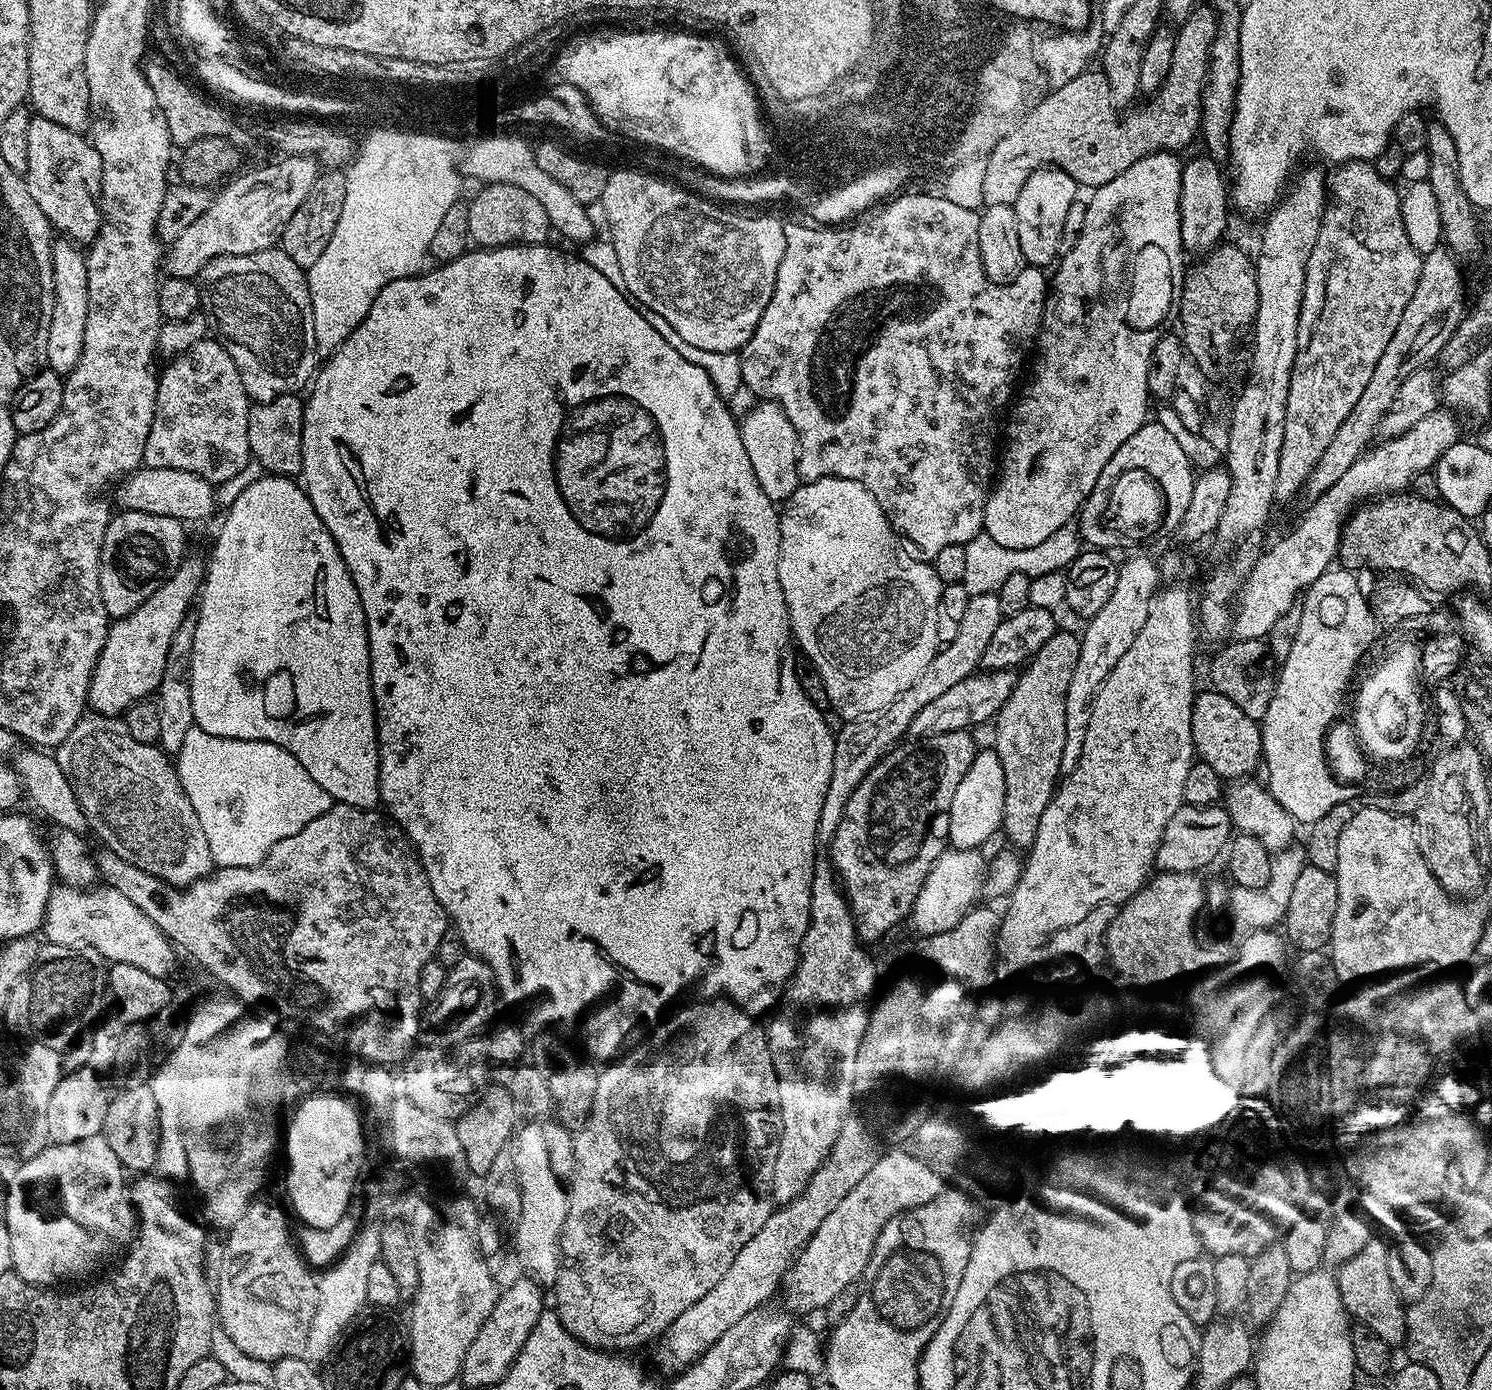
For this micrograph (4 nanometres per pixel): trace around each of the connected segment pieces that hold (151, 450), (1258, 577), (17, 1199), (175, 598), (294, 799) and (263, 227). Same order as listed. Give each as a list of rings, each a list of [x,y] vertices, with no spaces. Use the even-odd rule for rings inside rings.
[[[216,338],[198,341],[182,355],[171,357],[167,364],[168,369],[165,372],[163,369],[158,376],[156,409],[150,426],[150,438],[146,438],[143,467],[186,470],[190,474],[198,474],[198,478],[209,480],[214,486],[225,484],[250,463],[252,456],[248,437],[250,401],[242,386],[238,366],[234,366],[234,358],[230,358],[224,345]]]
[[[1437,410],[1426,414],[1426,418],[1422,418],[1422,422],[1418,422],[1414,426],[1410,426],[1410,430],[1406,430],[1406,434],[1383,439],[1380,442],[1382,444],[1377,443],[1375,446],[1369,447],[1367,452],[1363,452],[1356,459],[1354,466],[1350,466],[1350,470],[1346,470],[1346,474],[1342,474],[1342,478],[1338,478],[1338,482],[1334,482],[1334,486],[1330,486],[1330,490],[1326,490],[1326,494],[1311,501],[1307,505],[1309,508],[1305,510],[1300,524],[1294,525],[1269,552],[1261,551],[1258,562],[1250,570],[1250,574],[1244,580],[1244,585],[1240,587],[1240,594],[1235,601],[1232,614],[1231,635],[1237,640],[1264,640],[1268,631],[1274,626],[1274,622],[1278,622],[1278,618],[1282,618],[1282,614],[1286,614],[1292,609],[1301,593],[1308,589],[1323,572],[1327,572],[1333,567],[1340,550],[1340,530],[1344,526],[1344,521],[1357,507],[1358,502],[1367,501],[1369,498],[1390,496],[1393,492],[1405,491],[1415,476],[1433,471],[1437,462],[1442,458],[1442,454],[1446,450],[1450,450],[1450,446],[1459,443],[1461,439],[1457,420],[1459,419],[1448,410]]]
[[[103,1134],[82,1138],[82,1142],[70,1142],[69,1144],[49,1143],[48,1147],[42,1150],[42,1154],[34,1154],[34,1158],[17,1163],[16,1173],[8,1184],[8,1197],[4,1200],[2,1214],[6,1218],[6,1226],[10,1234],[10,1254],[12,1255],[11,1271],[21,1276],[27,1284],[38,1284],[41,1286],[56,1286],[59,1280],[72,1280],[75,1276],[83,1274],[87,1268],[92,1268],[103,1256],[112,1256],[116,1251],[127,1249],[138,1235],[138,1221],[136,1218],[136,1207],[132,1205],[130,1195],[130,1184],[126,1177],[126,1169],[118,1162],[118,1154],[110,1150],[110,1142],[106,1142]]]
[[[192,554],[185,555],[180,561],[179,568],[172,573],[172,577],[161,588],[154,590],[154,594],[150,594],[150,598],[146,598],[146,602],[142,602],[138,610],[134,610],[129,616],[119,617],[109,627],[108,637],[102,646],[102,654],[96,663],[88,691],[88,708],[93,713],[123,717],[129,706],[151,697],[159,689],[162,674],[166,670],[166,660],[170,654],[170,642],[174,642],[174,634],[178,634],[178,626],[182,626],[182,622],[189,619],[193,611],[194,601],[199,597],[200,586],[204,582],[205,567],[206,560],[203,555],[201,557],[192,556]]]
[[[194,726],[186,730],[182,750],[174,756],[174,767],[184,793],[194,806],[194,814],[198,814],[198,822],[202,822],[206,842],[210,842],[212,863],[222,868],[254,866],[262,862],[274,842],[282,842],[282,838],[298,834],[306,822],[314,822],[318,814],[326,814],[334,803],[332,796],[326,794],[326,790],[322,790],[322,786],[318,786],[310,774],[306,774],[306,766],[302,766],[294,754],[274,742],[218,738]]]
[[[285,155],[277,164],[268,164],[265,168],[254,169],[253,172],[241,171],[219,189],[220,197],[218,194],[213,199],[206,212],[186,227],[185,232],[170,244],[166,252],[167,275],[196,278],[199,277],[201,268],[206,266],[206,262],[219,256],[254,254],[258,250],[277,247],[286,230],[286,222],[290,222],[290,218],[294,218],[294,210],[298,210],[298,206],[306,202],[306,194],[310,194],[310,186],[314,186],[317,175],[318,164],[311,155]]]

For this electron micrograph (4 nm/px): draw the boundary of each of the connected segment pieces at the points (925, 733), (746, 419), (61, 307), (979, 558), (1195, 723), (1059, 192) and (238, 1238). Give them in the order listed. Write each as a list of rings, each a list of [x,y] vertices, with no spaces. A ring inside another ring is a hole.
[[[1010,668],[997,672],[977,671],[962,682],[957,682],[955,686],[950,686],[950,690],[946,690],[946,694],[934,698],[934,702],[922,706],[922,710],[918,710],[918,714],[910,722],[907,735],[909,737],[916,736],[915,738],[927,738],[947,732],[972,730],[975,729],[975,724],[984,724],[987,720],[989,723],[1000,713],[1006,698],[1010,698],[1016,685],[1016,677],[1017,673]]]
[[[760,402],[742,417],[739,425],[742,446],[746,446],[746,454],[750,457],[750,466],[758,478],[758,486],[762,486],[762,490],[766,490],[766,498],[774,502],[789,500],[802,483],[798,474],[800,447],[790,418],[786,418],[778,405]]]
[[[60,238],[52,246],[52,269],[54,270],[54,314],[50,318],[50,338],[46,338],[47,367],[53,372],[67,374],[78,366],[78,358],[82,358],[82,342],[86,342],[86,314],[88,313],[88,262],[81,245]]]
[[[1069,522],[1066,526],[1054,530],[1054,534],[1046,538],[1046,542],[1038,542],[1038,546],[1030,546],[1026,550],[1010,550],[1006,546],[1001,546],[999,542],[994,542],[994,538],[990,538],[987,532],[981,530],[970,543],[964,545],[964,549],[966,574],[962,582],[969,596],[977,596],[987,592],[999,592],[1002,582],[1006,582],[1006,578],[1013,574],[1026,574],[1035,578],[1067,569],[1068,565],[1080,557],[1082,537],[1077,525]]]
[[[1197,691],[1192,702],[1192,747],[1195,755],[1200,762],[1209,765],[1224,782],[1236,782],[1241,778],[1251,777],[1256,764],[1258,768],[1262,760],[1259,723],[1242,714],[1242,710],[1238,710],[1238,706],[1234,706],[1234,702],[1230,702],[1230,698],[1226,698],[1221,692],[1207,691]]]
[[[1058,167],[1040,168],[1030,174],[1030,178],[1026,178],[1026,186],[1022,186],[1022,194],[1018,194],[1014,207],[1018,218],[1018,238],[1022,245],[1022,254],[1029,265],[1051,265],[1057,259],[1062,225],[1066,223],[1066,214],[1077,198],[1078,185],[1074,178],[1070,178],[1070,174]]]
[[[263,1198],[248,1204],[242,1218],[227,1229],[224,1253],[220,1256],[220,1279],[214,1282],[218,1328],[225,1331],[244,1354],[269,1362],[300,1356],[307,1349],[310,1322],[318,1306],[317,1277],[304,1263],[300,1249],[294,1243],[293,1229],[288,1229],[289,1213],[285,1212]]]

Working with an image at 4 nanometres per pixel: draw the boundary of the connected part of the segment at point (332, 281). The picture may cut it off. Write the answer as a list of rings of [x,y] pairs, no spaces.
[[[387,128],[385,132],[376,132],[368,140],[366,148],[358,148],[354,159],[347,165],[346,202],[342,202],[342,218],[334,226],[334,238],[322,250],[322,255],[314,266],[306,270],[310,302],[314,314],[314,338],[316,351],[327,358],[342,346],[350,334],[370,314],[374,298],[390,282],[398,278],[415,276],[425,267],[424,258],[437,233],[446,210],[461,199],[461,169],[458,167],[457,141],[433,132]]]

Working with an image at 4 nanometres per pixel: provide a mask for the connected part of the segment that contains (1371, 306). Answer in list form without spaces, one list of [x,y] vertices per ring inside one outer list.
[[[1350,160],[1348,163],[1335,169],[1330,176],[1330,195],[1326,201],[1324,217],[1322,218],[1322,230],[1318,230],[1318,242],[1314,242],[1314,250],[1310,254],[1310,262],[1306,262],[1306,286],[1302,290],[1302,310],[1298,318],[1298,350],[1294,358],[1294,370],[1290,374],[1290,394],[1286,398],[1286,430],[1282,434],[1282,454],[1278,454],[1278,482],[1276,483],[1276,499],[1283,502],[1291,496],[1300,496],[1306,478],[1318,466],[1318,458],[1326,454],[1326,446],[1330,446],[1330,438],[1338,431],[1338,426],[1346,422],[1350,410],[1358,403],[1358,397],[1362,390],[1370,383],[1370,377],[1374,375],[1374,366],[1378,366],[1378,358],[1382,358],[1382,350],[1394,338],[1394,330],[1398,330],[1398,322],[1402,322],[1402,312],[1406,306],[1410,306],[1410,298],[1414,298],[1414,290],[1418,286],[1418,278],[1422,274],[1424,262],[1421,252],[1410,242],[1407,237],[1406,227],[1402,220],[1401,193],[1396,193],[1396,184],[1391,180],[1384,180],[1372,162],[1366,160]]]

